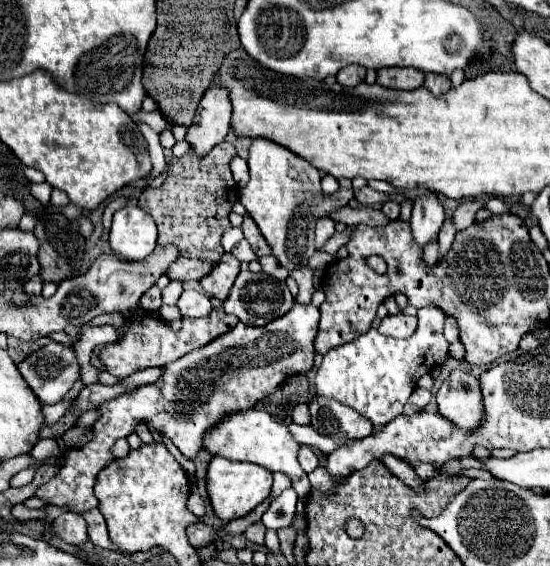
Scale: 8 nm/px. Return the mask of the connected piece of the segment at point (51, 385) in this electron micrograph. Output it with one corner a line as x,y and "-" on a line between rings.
51,341
49,345
41,347
39,351
35,351
33,355
29,355
25,361
21,361
19,371
23,375
23,379
29,383
29,387
35,391
37,399
43,405
53,405
63,401
63,397
67,395
67,391
75,385
75,381
81,377
81,365
77,361
77,355
73,351
73,343
65,345
65,343
55,343

